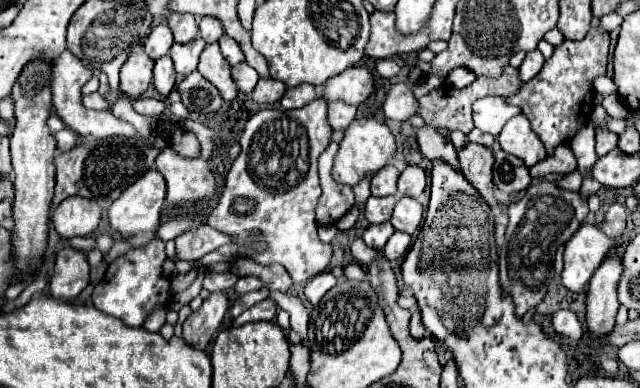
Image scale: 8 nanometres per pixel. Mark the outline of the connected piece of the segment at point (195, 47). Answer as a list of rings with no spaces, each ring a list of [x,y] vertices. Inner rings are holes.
[[[195,38],[193,42],[187,44],[175,44],[169,52],[169,56],[175,62],[175,70],[181,76],[191,74],[193,70],[197,70],[197,62],[199,62],[199,54],[205,48],[205,40],[203,38]]]

